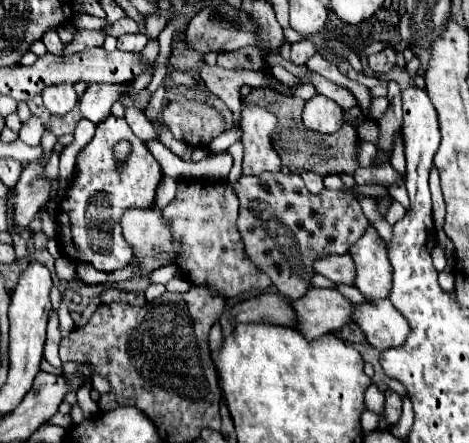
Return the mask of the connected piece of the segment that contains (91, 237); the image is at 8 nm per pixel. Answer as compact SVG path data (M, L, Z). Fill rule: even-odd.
M109 115L105 121L97 123L97 133L95 133L95 137L87 143L87 147L79 153L77 163L79 163L79 173L77 173L77 177L73 179L71 189L67 191L67 195L65 195L65 199L63 199L61 207L59 207L59 215L57 215L57 221L59 221L59 227L57 227L57 239L61 239L61 219L65 221L65 225L67 225L67 221L69 221L69 227L71 227L71 237L69 237L71 241L69 241L69 245L61 245L61 251L63 251L63 255L67 255L67 257L71 257L71 259L75 259L75 261L91 263L97 271L105 271L105 273L109 273L109 271L123 269L123 267L125 267L125 265L129 265L129 263L131 263L131 259L133 259L133 247L129 247L129 243L125 243L125 237L121 235L121 215L123 215L129 207L141 207L141 209L145 209L145 207L151 207L151 205L153 205L155 189L157 189L157 185L159 185L159 181L161 181L161 175L163 175L163 173L161 173L161 167L159 167L159 163L155 161L155 157L149 153L149 149L145 147L145 143L143 143L141 139L137 139L137 137L133 135L133 131L129 131L129 125L125 123L125 119L123 119L123 117L115 117L115 115ZM119 141L129 141L129 143L131 143L129 157L127 157L123 163L119 163L119 161L115 161L115 159L113 159L113 147L115 147Z

